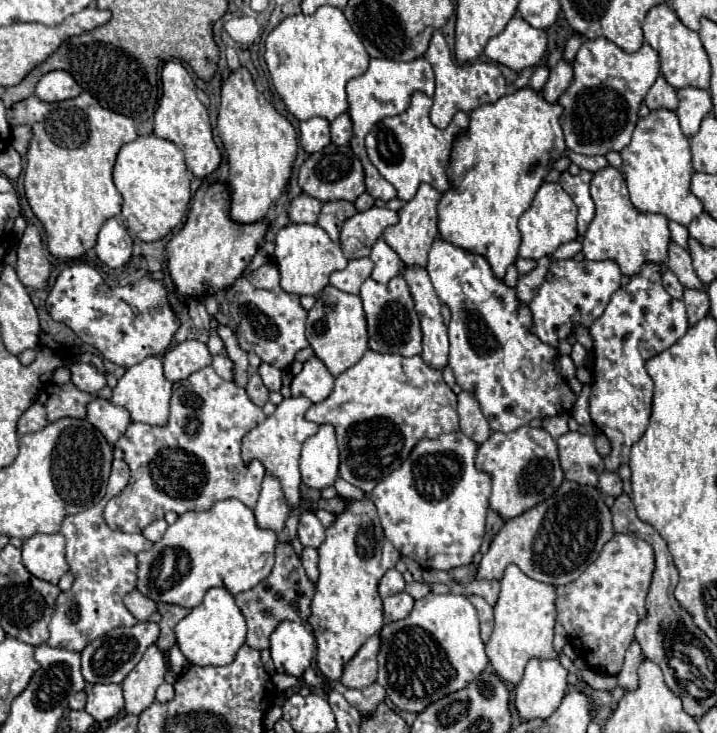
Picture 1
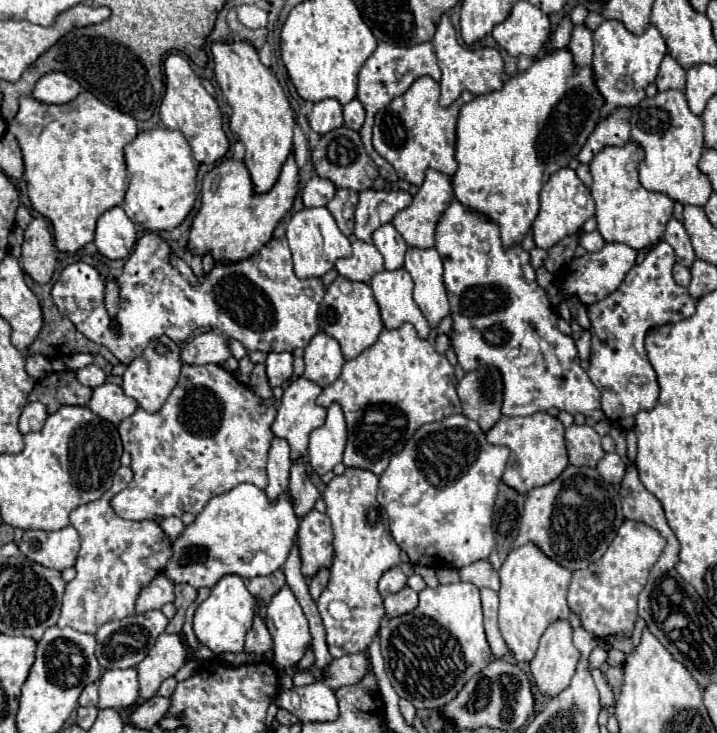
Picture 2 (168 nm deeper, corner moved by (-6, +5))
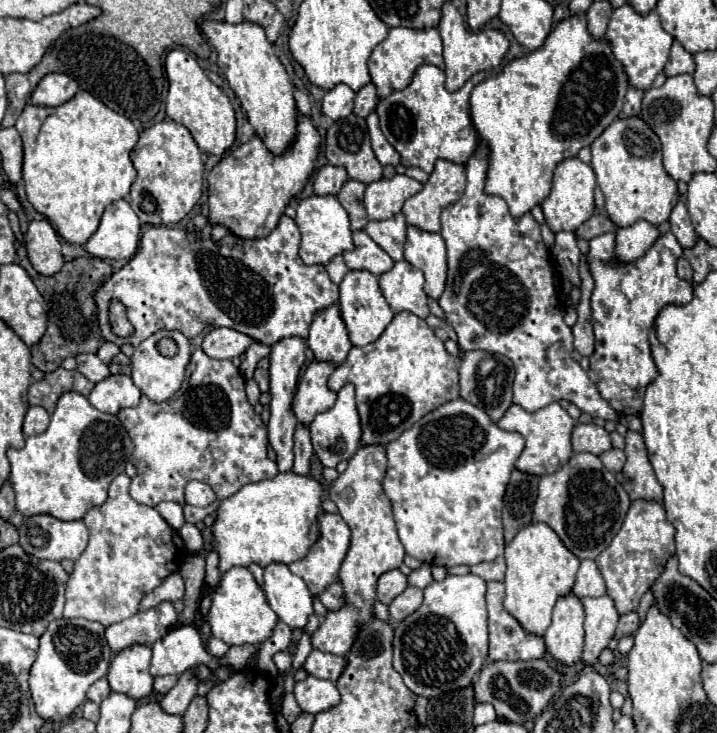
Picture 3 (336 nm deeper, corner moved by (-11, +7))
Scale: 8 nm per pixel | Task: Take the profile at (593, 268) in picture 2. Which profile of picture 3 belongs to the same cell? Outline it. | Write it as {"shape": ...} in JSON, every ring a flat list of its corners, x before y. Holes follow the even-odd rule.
{"shape":[[644,220,628,228,618,228,614,260,622,264,636,262,638,258,642,258,648,252,648,248,656,242,656,238,658,238,658,228]]}

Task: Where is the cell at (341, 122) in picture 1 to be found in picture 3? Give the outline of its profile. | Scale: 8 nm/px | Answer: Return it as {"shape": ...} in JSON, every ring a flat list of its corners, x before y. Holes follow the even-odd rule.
{"shape":[[366,84,362,90,356,92,356,100,354,100,354,114,360,118,366,118,378,104,378,96,376,96,376,88,374,84]]}

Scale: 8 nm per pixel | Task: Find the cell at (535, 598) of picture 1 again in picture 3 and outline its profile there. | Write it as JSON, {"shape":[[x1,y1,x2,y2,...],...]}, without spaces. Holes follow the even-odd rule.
{"shape":[[528,524,506,546,506,598,504,608,532,636,544,636,552,608,558,598,568,596,576,582,580,560,560,544,560,538,546,524]]}

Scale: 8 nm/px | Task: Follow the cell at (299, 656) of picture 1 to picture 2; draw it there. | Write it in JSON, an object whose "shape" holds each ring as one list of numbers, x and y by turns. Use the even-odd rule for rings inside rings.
{"shape":[[287,584,275,592,267,606,267,628,275,644,275,666,295,666,309,648,311,634,307,618]]}

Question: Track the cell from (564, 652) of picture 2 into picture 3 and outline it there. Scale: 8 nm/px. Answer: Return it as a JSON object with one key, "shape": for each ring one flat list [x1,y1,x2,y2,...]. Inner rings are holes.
{"shape":[[568,594,554,606,552,624,544,634,546,652,562,666,574,666,584,648,584,608,582,602]]}

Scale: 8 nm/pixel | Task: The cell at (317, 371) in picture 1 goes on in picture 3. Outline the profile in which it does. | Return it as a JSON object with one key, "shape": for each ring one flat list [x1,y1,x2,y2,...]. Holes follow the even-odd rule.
{"shape":[[336,304,316,316,310,326,308,346,314,352,316,362,330,362,334,366,344,364,352,344]]}

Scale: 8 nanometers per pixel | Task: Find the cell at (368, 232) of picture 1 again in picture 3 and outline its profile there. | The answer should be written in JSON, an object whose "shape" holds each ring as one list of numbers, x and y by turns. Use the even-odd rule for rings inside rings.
{"shape":[[404,174,368,184,364,192,364,208,368,212,368,220,388,220,396,216,402,210,402,204,420,190,422,184]]}

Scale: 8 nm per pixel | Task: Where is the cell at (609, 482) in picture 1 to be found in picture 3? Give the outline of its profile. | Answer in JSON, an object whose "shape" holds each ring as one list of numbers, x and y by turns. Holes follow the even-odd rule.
{"shape":[[612,448,612,450,608,450,608,452,604,452,604,454,600,454,600,460,602,460,602,464,604,464,604,468,606,470,610,470,610,472,620,472,622,468,624,468,624,462,626,462,626,456,624,456,624,452,622,450,616,450,616,448]]}

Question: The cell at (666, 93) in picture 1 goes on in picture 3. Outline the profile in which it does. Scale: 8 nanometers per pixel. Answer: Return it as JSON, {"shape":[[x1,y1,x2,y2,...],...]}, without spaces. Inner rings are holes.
{"shape":[[674,42,672,50,670,50,670,60,664,66,664,74,678,76,678,74,692,74,692,72,694,72,692,54,688,54,680,42]]}

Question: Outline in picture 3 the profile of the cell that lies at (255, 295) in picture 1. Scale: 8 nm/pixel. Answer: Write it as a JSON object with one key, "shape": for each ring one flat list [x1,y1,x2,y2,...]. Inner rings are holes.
{"shape":[[282,216,276,230,260,240,234,240,228,234,222,242,212,240,196,240,192,234,182,228,166,228,152,226,142,234,140,248,134,258,124,264,118,272,112,274,96,292,94,304,98,310,98,326,106,342,114,342,118,346,132,344,134,348,160,330,178,330,186,338,194,338,202,334,206,328,226,326,234,328,256,342,266,346,274,346,284,338,308,338,310,324,324,308,332,306,338,300,338,286,328,278,324,266,306,266,298,256,300,232,292,218],[118,298,126,306,128,320,134,326,134,334,128,338,118,338,112,334,108,324,108,300]]}

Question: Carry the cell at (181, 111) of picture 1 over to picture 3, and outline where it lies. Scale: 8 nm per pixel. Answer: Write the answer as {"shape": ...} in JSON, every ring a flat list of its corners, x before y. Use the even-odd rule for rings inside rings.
{"shape":[[178,48,170,50,166,56,166,76,168,76,168,98,166,98,166,116,182,126,186,126,196,140,198,148,206,154,222,156,226,154,236,136,236,116,228,96,208,80,204,70,192,58,190,52]]}

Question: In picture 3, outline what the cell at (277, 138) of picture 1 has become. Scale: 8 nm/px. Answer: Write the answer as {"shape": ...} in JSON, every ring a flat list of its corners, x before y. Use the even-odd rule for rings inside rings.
{"shape":[[204,22,202,30,206,38,210,40,210,44,216,48,218,66,228,86,234,90,234,94,242,102,242,108,256,136,264,142,264,146,274,156,282,156,290,148,296,136,298,112,296,112,294,94,292,94,294,86,284,66,276,58,272,44,266,40,264,30,252,22,240,22,240,24]]}

